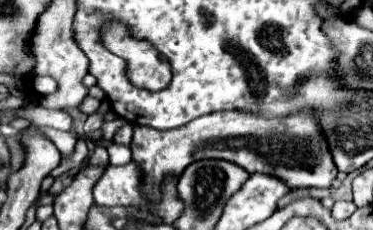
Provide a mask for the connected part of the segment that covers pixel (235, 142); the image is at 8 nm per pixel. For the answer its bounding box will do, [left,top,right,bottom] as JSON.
[130,109,338,203]

